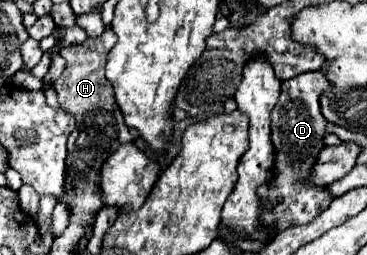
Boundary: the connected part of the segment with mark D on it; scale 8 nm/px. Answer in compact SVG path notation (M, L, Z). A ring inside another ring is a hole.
M321 70L305 72L291 80L283 82L281 96L277 108L273 110L273 142L277 148L277 184L273 184L273 192L269 192L269 200L273 200L273 220L277 220L277 230L285 230L295 224L307 224L315 216L319 216L331 202L331 196L325 188L305 188L299 180L307 178L317 152L323 148L325 134L325 118L321 114L321 92L329 90L331 84Z

